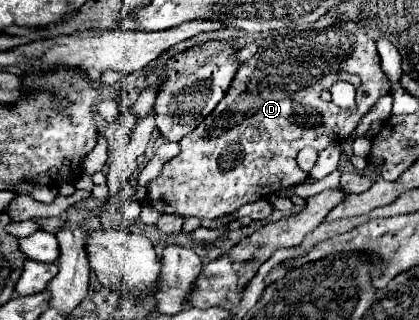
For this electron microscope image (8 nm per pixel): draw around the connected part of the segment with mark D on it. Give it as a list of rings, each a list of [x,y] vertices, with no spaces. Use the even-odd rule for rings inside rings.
[[[340,22],[324,30],[270,34],[258,40],[258,52],[238,68],[224,100],[196,126],[194,132],[180,140],[180,154],[148,184],[150,204],[162,214],[222,218],[248,202],[256,202],[282,188],[298,186],[308,178],[308,174],[296,164],[298,152],[302,148],[314,148],[320,152],[332,144],[348,140],[360,118],[386,92],[390,92],[390,80],[382,72],[376,42],[368,38],[356,22]],[[340,72],[356,74],[362,80],[356,90],[356,108],[352,112],[342,112],[334,102],[320,98],[324,90],[340,80]]]

